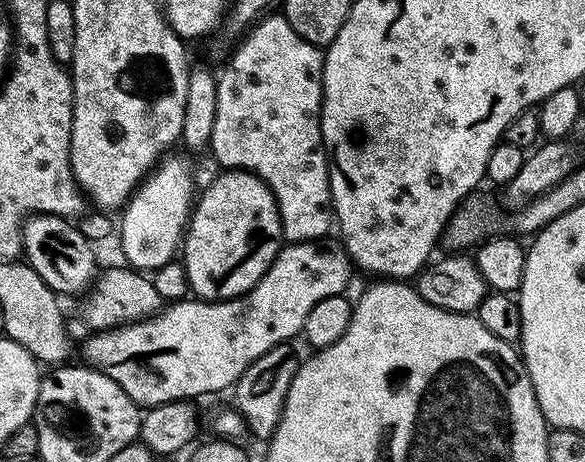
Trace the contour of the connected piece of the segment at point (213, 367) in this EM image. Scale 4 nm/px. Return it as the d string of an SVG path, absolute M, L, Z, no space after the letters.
M296 241L287 243L282 246L279 254L272 266L269 267L268 273L260 279L255 287L244 294L242 297L230 298L228 301L204 301L200 299L184 299L172 302L166 307L159 310L154 317L149 317L145 321L134 321L132 325L121 325L118 329L105 329L102 331L92 332L91 338L83 345L82 360L86 362L90 368L100 369L105 375L109 375L109 379L117 382L124 391L129 395L129 399L133 399L136 405L140 407L150 407L152 405L164 405L170 401L181 401L184 399L192 399L191 397L203 397L206 393L219 393L222 389L230 390L238 381L240 375L247 370L261 355L268 353L273 347L290 342L290 337L298 338L303 332L303 324L305 323L305 315L309 315L309 311L313 311L313 307L317 303L321 303L321 299L329 299L329 295L337 295L338 293L346 294L347 280L353 274L352 266L349 264L346 249L338 244L327 245L328 243L320 243L318 241Z

